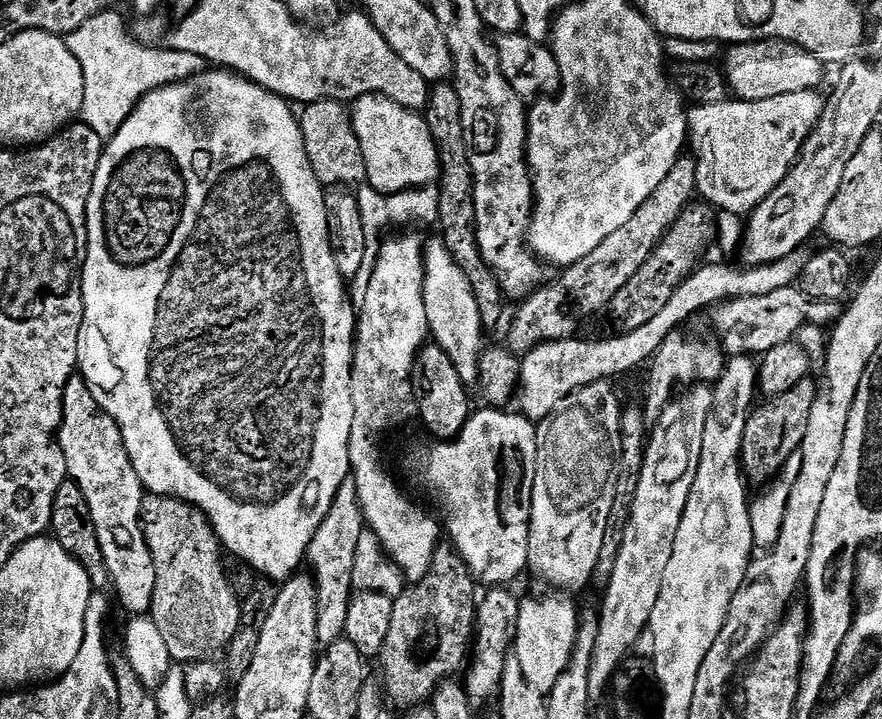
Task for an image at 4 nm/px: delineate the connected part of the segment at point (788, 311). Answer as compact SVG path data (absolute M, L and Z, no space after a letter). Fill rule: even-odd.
M788 286L771 294L742 296L727 299L711 307L710 322L720 338L720 348L729 357L762 356L780 344L793 341L796 332L806 324L829 327L840 318L841 305L837 301L814 300L799 287Z

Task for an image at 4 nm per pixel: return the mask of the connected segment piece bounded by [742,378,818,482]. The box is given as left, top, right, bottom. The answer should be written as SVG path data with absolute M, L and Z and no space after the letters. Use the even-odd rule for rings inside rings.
M807 378L801 381L792 392L786 393L775 402L766 403L768 405L765 408L757 407L754 418L748 421L742 464L748 472L749 470L752 471L760 479L760 482L767 481L770 477L779 473L788 458L797 451L798 437L802 432L801 426L804 426L807 422L811 404L815 400L818 389L817 385L812 385L811 382L812 380Z

